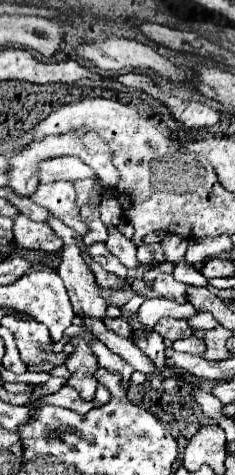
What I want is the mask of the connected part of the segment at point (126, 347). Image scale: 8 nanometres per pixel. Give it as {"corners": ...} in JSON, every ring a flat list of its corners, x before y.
{"corners":[[82,320,94,334,96,338,106,344,114,354,118,354,120,358,124,358,130,366,134,366,138,372,146,374,146,378,150,380,152,374,158,374,158,368,154,368,154,364,150,364,150,358,138,350,138,346,128,340,128,338,120,338,114,332,110,332,104,324,104,320]]}

